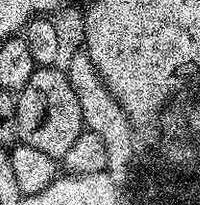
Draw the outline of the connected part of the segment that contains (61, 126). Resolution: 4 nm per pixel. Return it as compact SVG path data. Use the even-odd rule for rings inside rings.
M55 65L42 66L26 80L24 87L16 94L18 104L18 136L20 142L39 148L46 156L63 160L74 140L85 130L82 107L74 94L67 73Z

